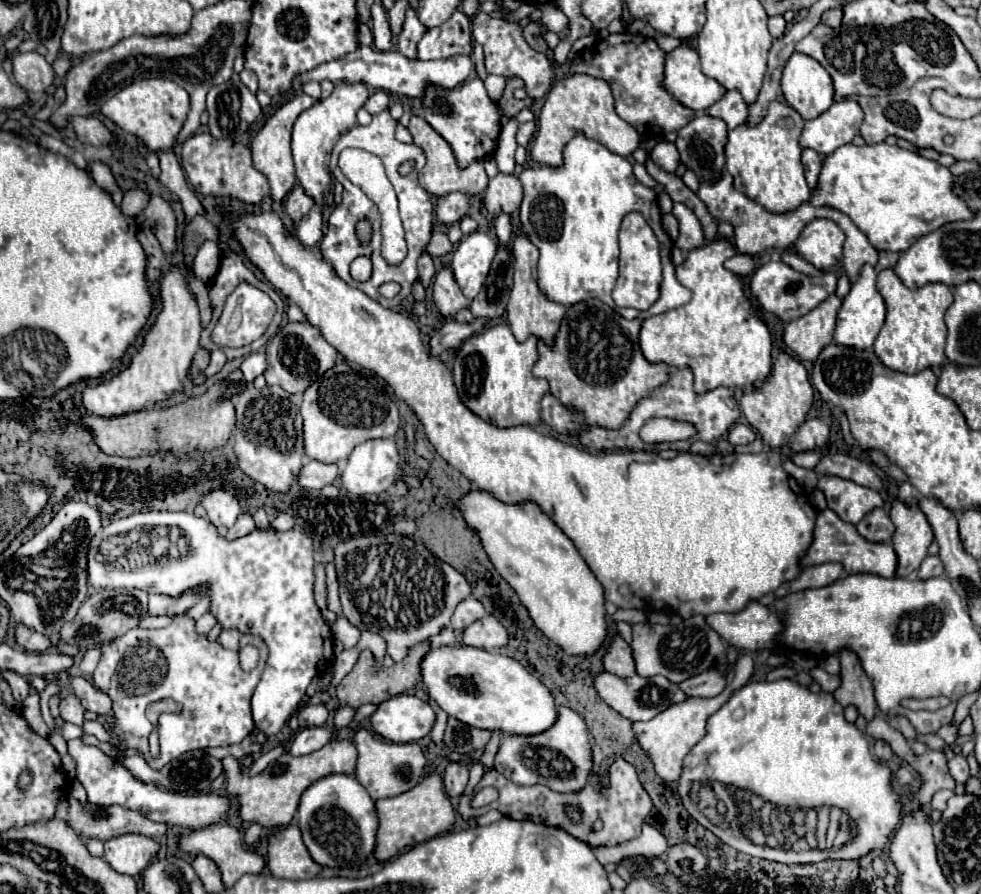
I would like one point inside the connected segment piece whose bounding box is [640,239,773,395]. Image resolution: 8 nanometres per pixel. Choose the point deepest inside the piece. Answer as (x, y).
(717, 335)

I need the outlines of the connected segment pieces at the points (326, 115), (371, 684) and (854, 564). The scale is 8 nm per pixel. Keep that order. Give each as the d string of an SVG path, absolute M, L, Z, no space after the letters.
M341 81L335 85L330 97L318 101L314 107L306 109L294 123L292 129L292 155L296 163L296 177L302 189L314 199L316 205L324 203L326 193L332 189L332 175L330 175L330 153L334 143L356 125L356 113L370 97L370 91L365 83L349 84Z
M424 641L424 643L416 645L416 647L412 647L412 651L408 653L408 657L404 661L400 661L400 663L394 663L392 667L380 665L370 651L362 651L360 657L358 657L358 663L354 665L354 669L336 687L340 705L360 707L362 703L370 703L370 701L372 703L382 703L382 701L388 701L394 695L400 695L400 693L406 693L406 691L414 689L422 681L420 663L422 663L422 659L426 657L428 651L430 651L430 643Z
M824 509L818 513L816 519L816 529L814 529L814 543L808 549L806 557L802 559L802 567L810 565L820 565L836 561L848 571L850 575L854 573L872 573L880 577L892 577L896 573L896 553L890 543L872 543L866 541L852 523L844 523L832 509Z

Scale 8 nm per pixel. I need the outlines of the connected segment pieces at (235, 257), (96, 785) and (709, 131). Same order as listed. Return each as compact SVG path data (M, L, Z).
M228 253L228 255L224 255L222 257L222 261L220 261L220 269L218 269L218 275L216 275L216 279L212 281L212 287L208 287L208 295L210 295L210 303L212 303L212 307L214 307L214 315L212 315L212 323L202 331L202 339L200 339L200 345L202 347L208 347L210 351L214 351L214 349L218 349L218 345L214 345L212 343L212 329L214 329L214 323L216 323L216 319L220 317L220 313L222 313L222 307L224 307L224 301L226 301L226 297L240 285L240 283L248 283L248 285L252 285L252 287L258 287L258 289L262 289L264 293L268 293L270 297L272 297L272 301L276 303L276 315L274 315L274 319L272 319L272 323L270 323L270 327L266 329L266 333L258 339L258 341L254 341L252 345L246 345L246 347L238 347L238 349L230 349L230 347L224 347L222 351L226 353L226 357L228 357L228 361L232 361L232 359L236 359L236 357L246 357L246 355L250 355L250 353L254 353L254 351L258 351L262 345L266 345L270 339L272 339L272 335L278 331L278 325L280 325L280 321L282 321L282 315L284 315L284 301L282 301L282 295L270 285L270 283L266 283L266 281L262 281L262 279L258 279L256 275L254 275L254 271L252 269L248 269L246 267L246 263L244 263L244 259L242 259L242 255L238 255L238 253Z
M80 739L68 741L68 753L76 761L76 779L84 785L88 801L96 805L120 805L132 811L142 813L150 821L160 821L166 825L180 825L180 827L206 827L208 823L218 823L220 819L226 819L228 813L228 799L218 797L214 793L208 795L182 795L182 793L170 793L154 783L142 783L132 777L132 773L120 765L114 757L106 755L100 747L88 747Z
M698 115L696 119L690 121L690 127L696 133L696 139L678 139L676 149L680 151L680 161L688 171L694 171L700 183L716 183L722 177L722 171L726 167L726 155L724 147L728 141L728 127L722 119L712 119L708 115Z

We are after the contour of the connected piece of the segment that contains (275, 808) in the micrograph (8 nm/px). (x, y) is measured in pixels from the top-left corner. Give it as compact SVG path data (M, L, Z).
M332 739L322 749L294 757L290 753L282 753L276 761L272 761L262 773L250 777L242 773L242 763L234 757L222 759L224 763L224 775L226 775L226 791L228 795L234 795L240 803L238 813L240 819L246 823L258 823L266 829L288 825L298 809L300 795L320 777L332 775L332 773L348 773L352 775L352 767L356 767L356 747L352 747L350 739Z

